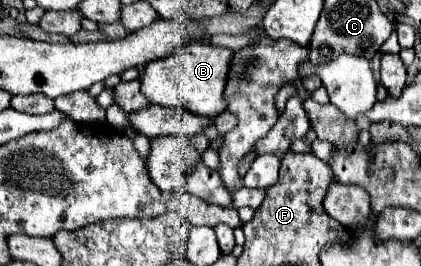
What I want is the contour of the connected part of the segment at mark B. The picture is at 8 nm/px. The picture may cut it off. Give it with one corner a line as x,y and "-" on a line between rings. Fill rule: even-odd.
185,43
173,55
167,55
165,59
155,59
155,61
147,63
147,67
143,69
143,75
141,75
141,91
155,105
161,105
161,107
177,105
177,107
185,107
187,111
191,111
195,115
217,117
227,109
223,93
225,93
225,83
227,83
233,55
235,55
235,51
225,49
225,47
215,47
209,43

